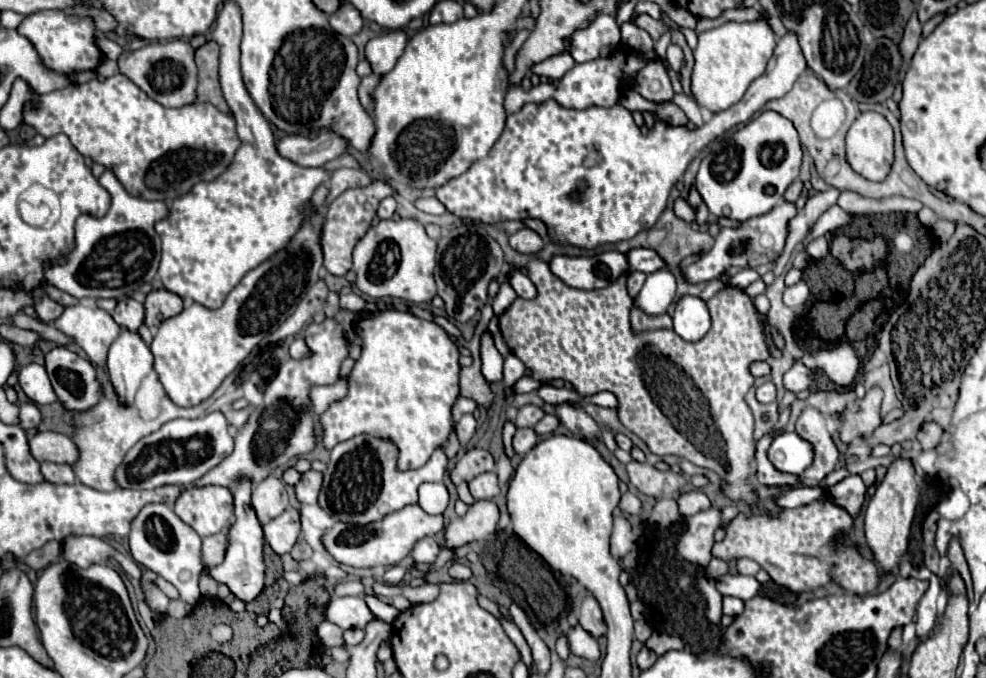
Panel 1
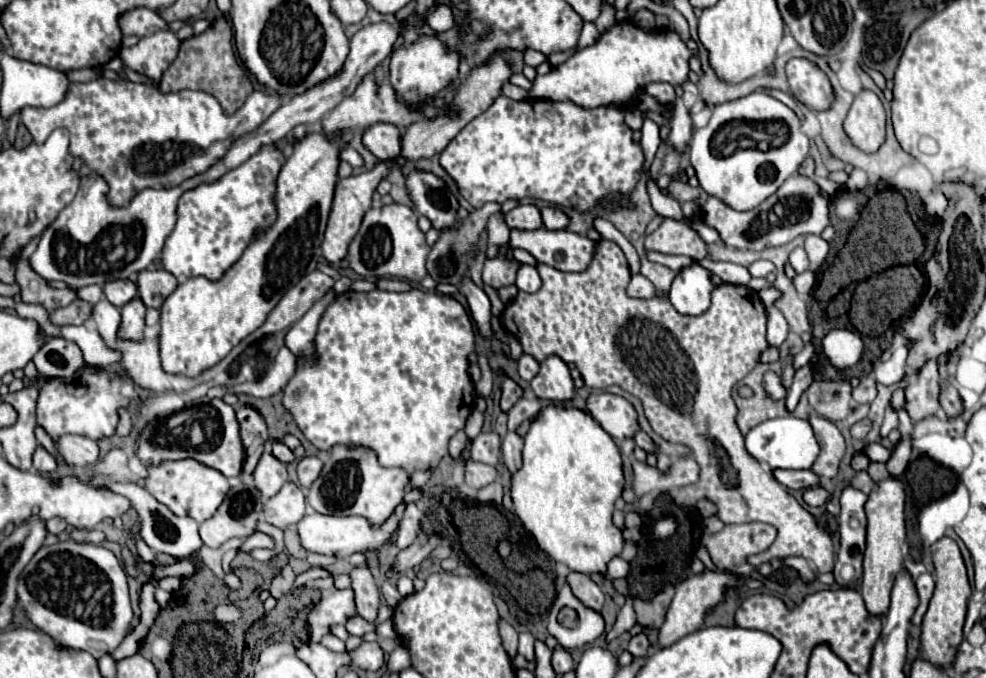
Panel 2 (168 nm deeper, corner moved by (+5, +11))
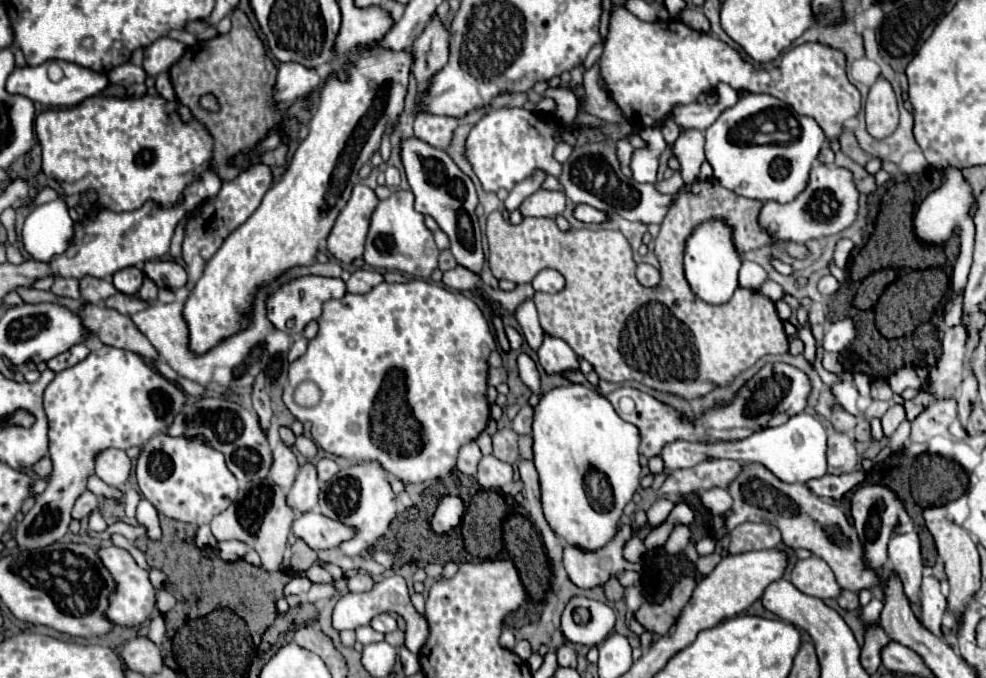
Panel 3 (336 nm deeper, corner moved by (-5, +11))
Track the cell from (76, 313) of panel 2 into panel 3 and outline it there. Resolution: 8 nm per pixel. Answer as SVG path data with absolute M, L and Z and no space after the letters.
M116 293L116 295L108 297L104 301L104 305L110 307L110 309L116 309L122 315L132 315L132 313L142 311L144 307L148 307L146 301L138 299L138 295L124 295L124 293Z

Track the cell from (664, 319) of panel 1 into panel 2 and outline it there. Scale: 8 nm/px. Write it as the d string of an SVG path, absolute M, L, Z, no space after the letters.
M640 273L632 275L632 281L628 283L628 295L630 295L630 297L648 299L648 297L652 297L654 293L656 293L656 289L654 289L654 285L652 285L650 279L646 279L646 277L640 275Z

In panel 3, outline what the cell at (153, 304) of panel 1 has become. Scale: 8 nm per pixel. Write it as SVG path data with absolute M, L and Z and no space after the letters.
M148 261L144 273L156 283L156 287L166 289L180 289L186 285L186 269L176 261Z

